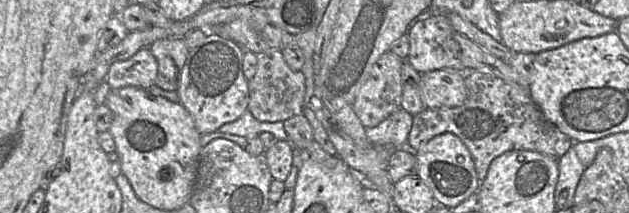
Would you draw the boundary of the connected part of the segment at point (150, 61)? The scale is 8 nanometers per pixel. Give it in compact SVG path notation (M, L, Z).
M142 48L132 57L113 63L105 81L113 89L127 86L148 89L156 81L158 62L149 48Z

